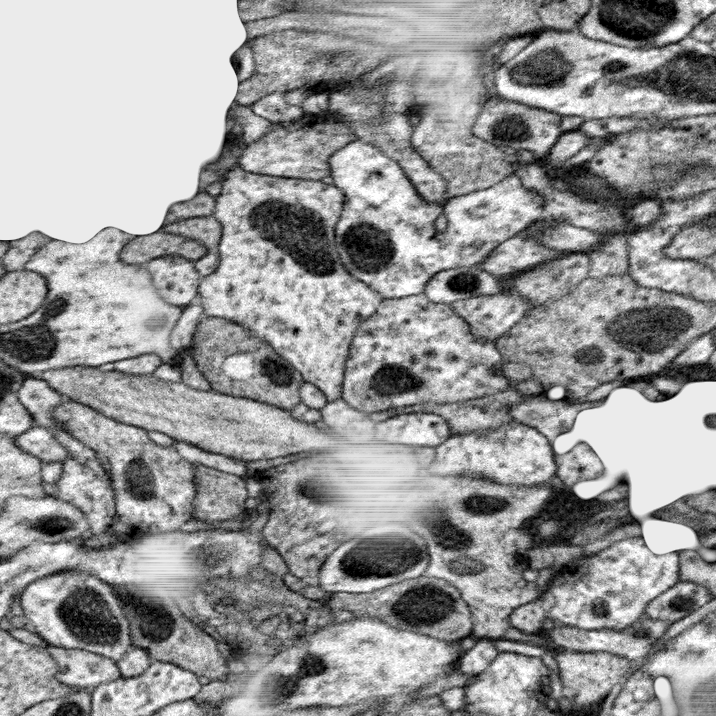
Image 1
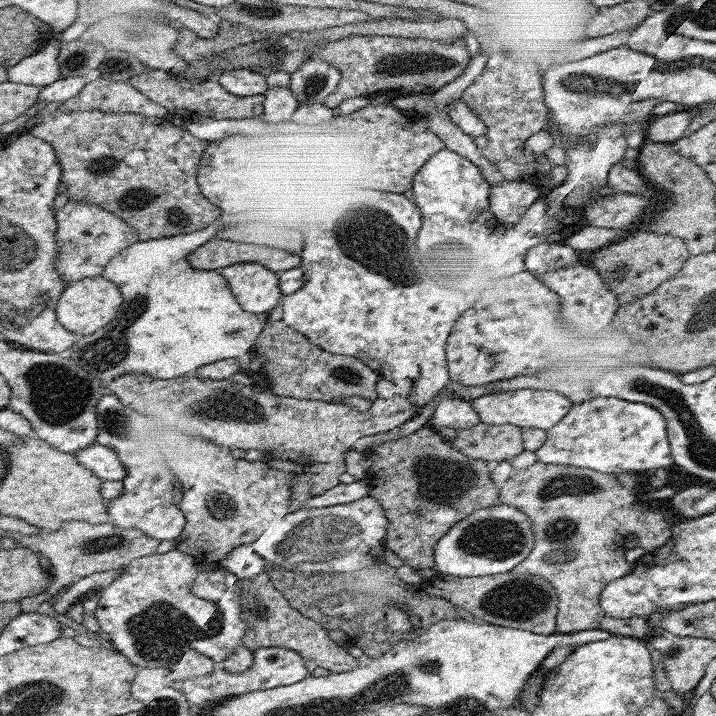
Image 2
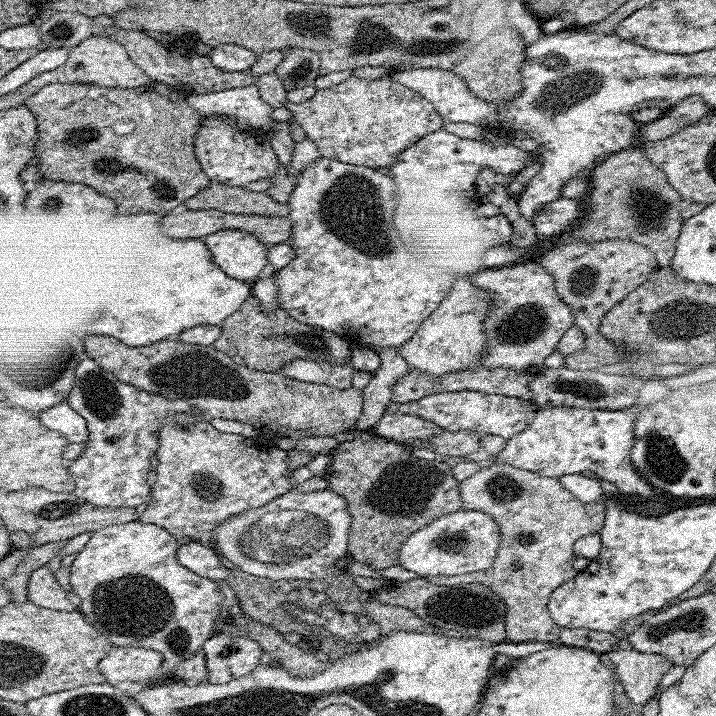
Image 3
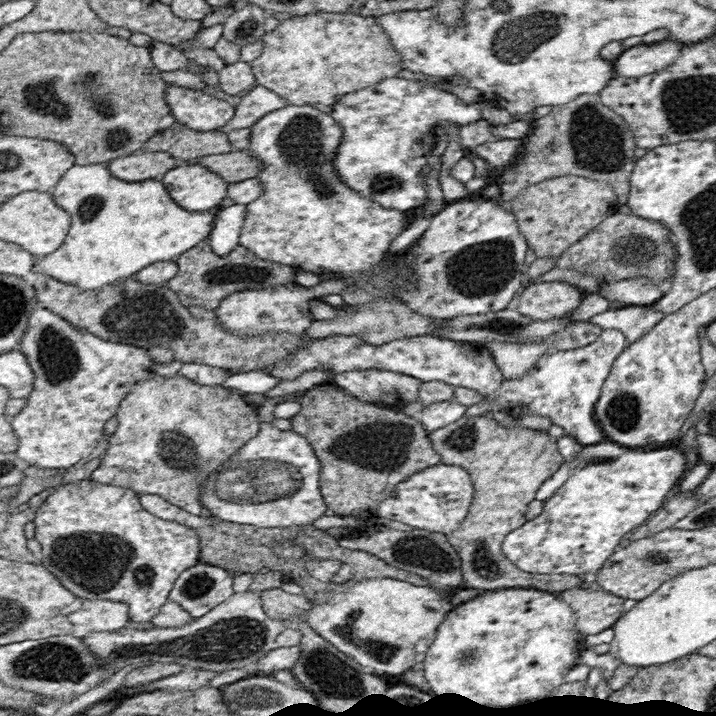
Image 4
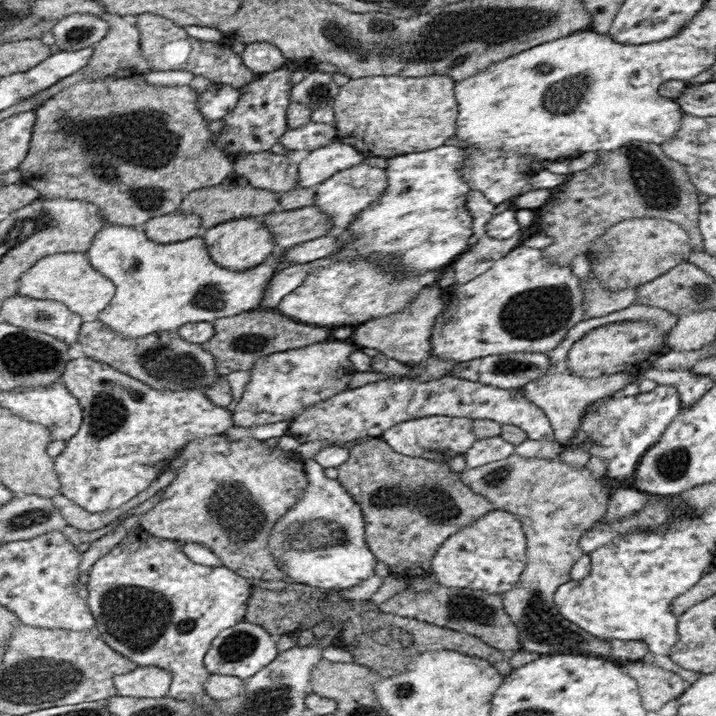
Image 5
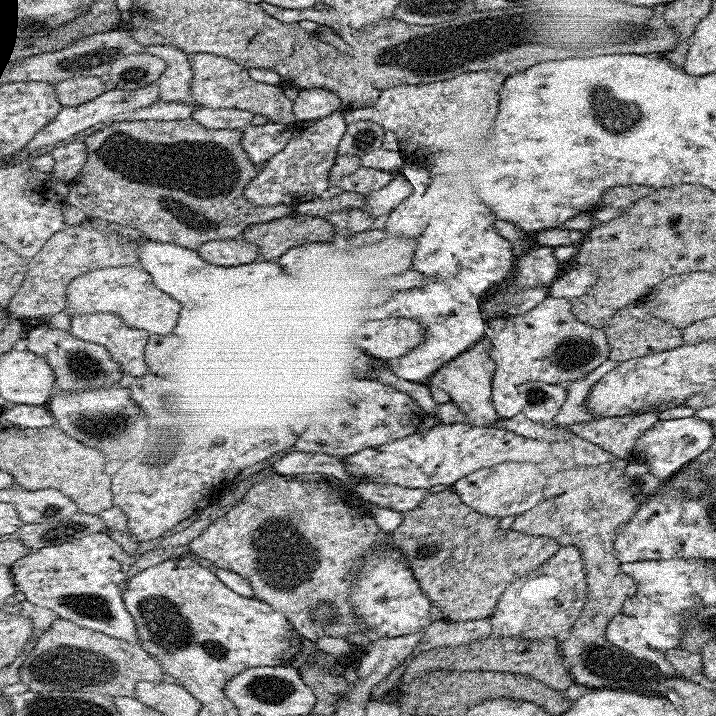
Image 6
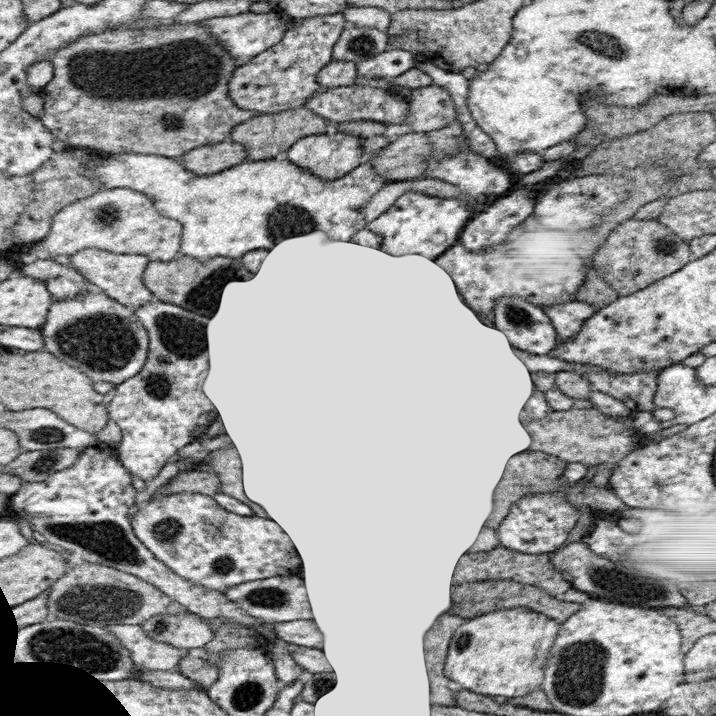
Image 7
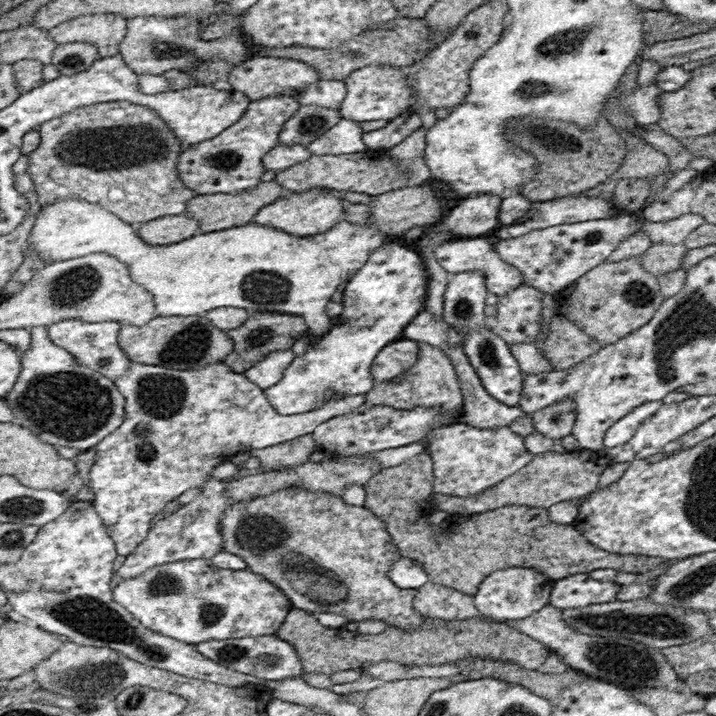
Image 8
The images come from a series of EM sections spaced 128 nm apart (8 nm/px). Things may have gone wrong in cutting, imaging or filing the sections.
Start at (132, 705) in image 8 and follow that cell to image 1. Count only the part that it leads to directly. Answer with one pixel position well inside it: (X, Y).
(79, 669)

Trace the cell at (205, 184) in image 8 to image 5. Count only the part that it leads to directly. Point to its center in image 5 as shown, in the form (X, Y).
(259, 120)

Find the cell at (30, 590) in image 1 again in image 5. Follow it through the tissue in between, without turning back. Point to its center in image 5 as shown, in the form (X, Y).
(149, 601)

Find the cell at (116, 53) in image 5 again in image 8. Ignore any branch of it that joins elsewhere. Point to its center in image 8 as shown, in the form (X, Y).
(107, 32)

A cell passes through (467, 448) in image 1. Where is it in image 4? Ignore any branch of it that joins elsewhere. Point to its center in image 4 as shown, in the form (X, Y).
(567, 388)

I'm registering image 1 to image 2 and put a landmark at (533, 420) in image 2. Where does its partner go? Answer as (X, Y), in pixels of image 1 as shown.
(428, 439)

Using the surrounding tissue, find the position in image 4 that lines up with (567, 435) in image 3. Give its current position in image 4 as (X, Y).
(527, 385)

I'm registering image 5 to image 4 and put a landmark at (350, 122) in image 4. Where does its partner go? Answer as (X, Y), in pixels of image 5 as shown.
(405, 181)

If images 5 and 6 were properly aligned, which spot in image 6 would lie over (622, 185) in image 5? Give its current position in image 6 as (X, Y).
(669, 236)

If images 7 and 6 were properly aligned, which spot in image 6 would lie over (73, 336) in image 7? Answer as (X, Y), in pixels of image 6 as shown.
(83, 416)

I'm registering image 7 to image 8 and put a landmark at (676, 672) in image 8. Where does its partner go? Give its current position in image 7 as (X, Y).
(700, 603)

